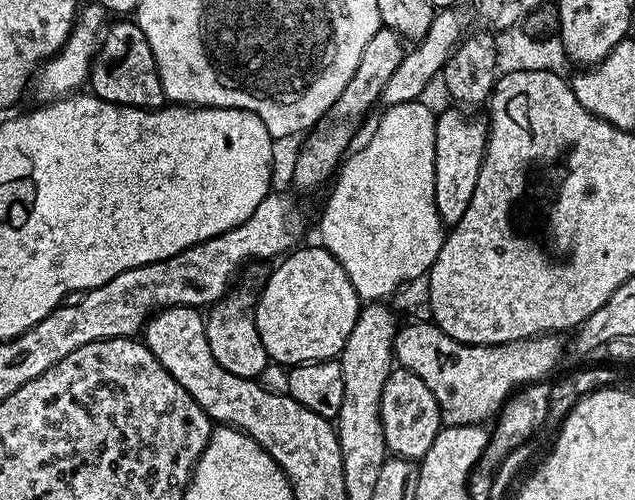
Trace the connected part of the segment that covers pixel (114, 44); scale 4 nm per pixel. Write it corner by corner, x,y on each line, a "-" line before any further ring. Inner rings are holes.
118,19
103,32
102,44
90,64
89,92
108,103
127,105
137,109
160,109
167,104
166,96
156,71
156,59
152,59
152,47
144,39
137,20

